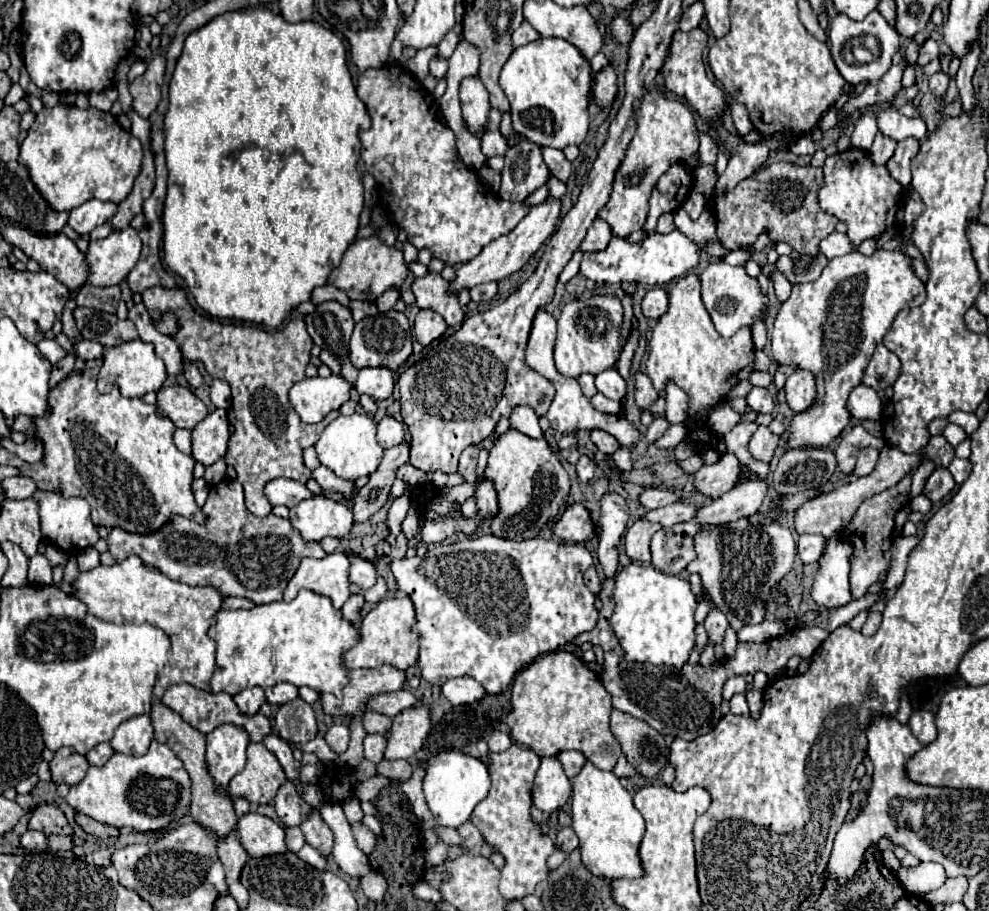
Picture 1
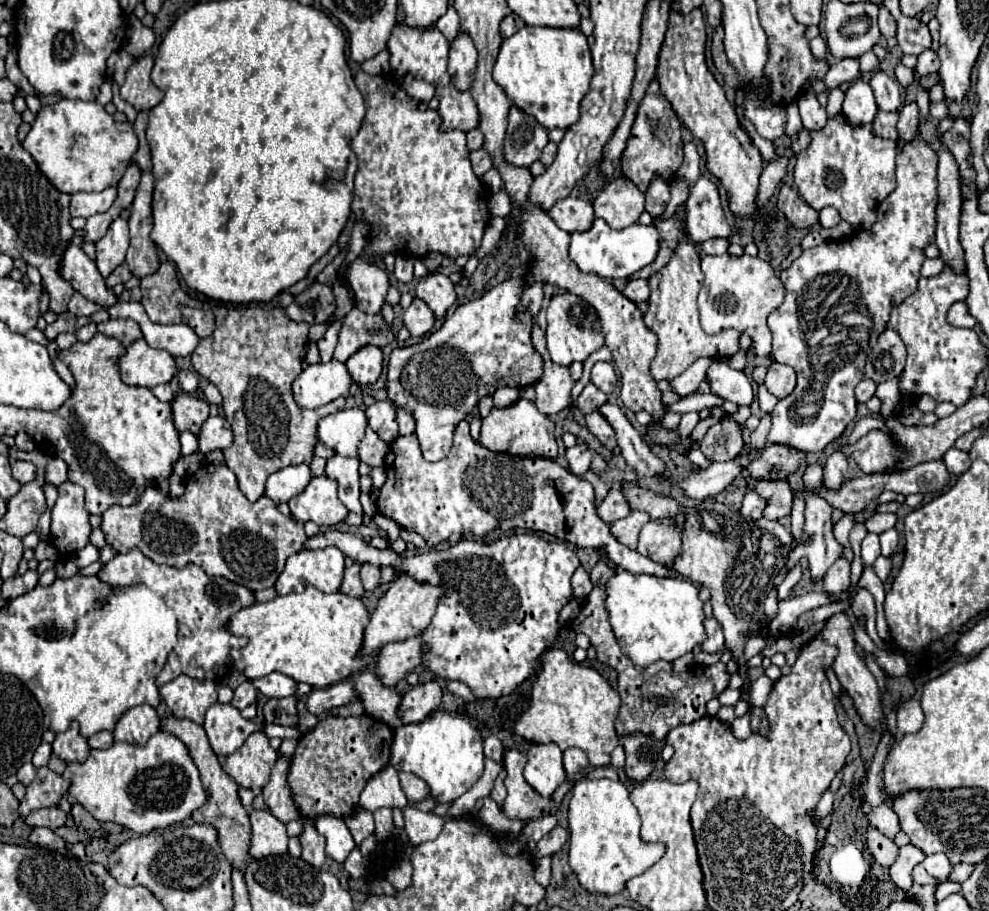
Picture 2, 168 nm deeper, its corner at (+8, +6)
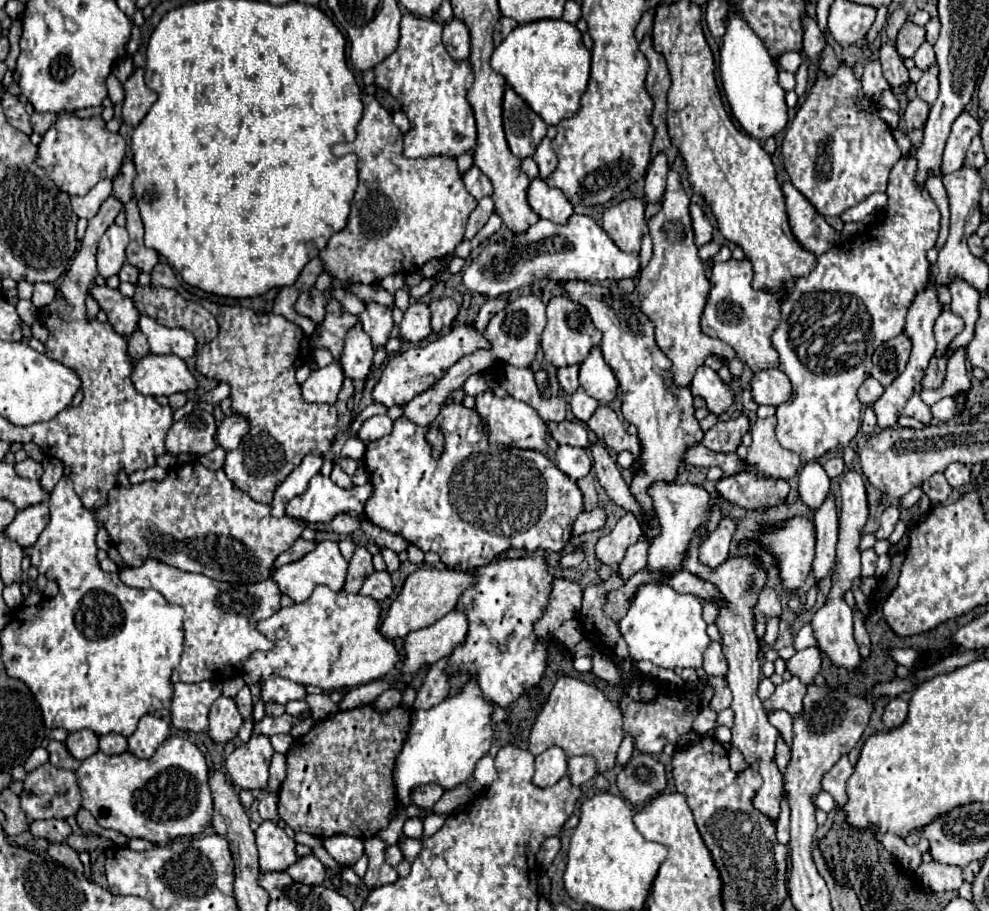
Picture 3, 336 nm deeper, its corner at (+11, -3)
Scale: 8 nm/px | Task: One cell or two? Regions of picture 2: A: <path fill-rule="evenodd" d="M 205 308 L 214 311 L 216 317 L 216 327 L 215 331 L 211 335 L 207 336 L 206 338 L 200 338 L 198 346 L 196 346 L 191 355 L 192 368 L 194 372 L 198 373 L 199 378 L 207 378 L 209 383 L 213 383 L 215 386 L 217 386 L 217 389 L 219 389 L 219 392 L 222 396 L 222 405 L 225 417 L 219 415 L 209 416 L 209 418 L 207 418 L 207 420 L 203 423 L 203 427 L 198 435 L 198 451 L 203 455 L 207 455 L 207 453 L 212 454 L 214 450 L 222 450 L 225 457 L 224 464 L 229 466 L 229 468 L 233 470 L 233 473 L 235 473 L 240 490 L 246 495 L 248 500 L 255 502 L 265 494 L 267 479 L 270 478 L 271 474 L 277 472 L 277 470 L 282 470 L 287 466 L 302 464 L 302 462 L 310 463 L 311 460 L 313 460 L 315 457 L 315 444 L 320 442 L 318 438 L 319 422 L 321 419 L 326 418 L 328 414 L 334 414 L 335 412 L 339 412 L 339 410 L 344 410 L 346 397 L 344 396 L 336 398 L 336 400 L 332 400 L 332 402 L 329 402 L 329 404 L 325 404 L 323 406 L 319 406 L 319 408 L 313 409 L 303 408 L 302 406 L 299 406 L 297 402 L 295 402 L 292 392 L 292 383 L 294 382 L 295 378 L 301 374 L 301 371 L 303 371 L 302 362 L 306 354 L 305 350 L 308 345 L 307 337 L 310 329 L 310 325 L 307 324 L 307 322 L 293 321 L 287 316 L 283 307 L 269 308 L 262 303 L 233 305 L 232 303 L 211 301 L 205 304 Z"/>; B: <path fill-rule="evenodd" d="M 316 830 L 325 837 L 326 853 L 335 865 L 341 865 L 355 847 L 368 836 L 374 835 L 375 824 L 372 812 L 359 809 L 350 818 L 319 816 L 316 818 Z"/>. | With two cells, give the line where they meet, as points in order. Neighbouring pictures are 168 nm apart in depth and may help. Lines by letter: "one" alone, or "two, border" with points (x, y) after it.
A: two, border (225, 416), (225, 419), (232, 428), (233, 439), (222, 450)
B: two, border (345, 819), (346, 827), (352, 835), (356, 846)

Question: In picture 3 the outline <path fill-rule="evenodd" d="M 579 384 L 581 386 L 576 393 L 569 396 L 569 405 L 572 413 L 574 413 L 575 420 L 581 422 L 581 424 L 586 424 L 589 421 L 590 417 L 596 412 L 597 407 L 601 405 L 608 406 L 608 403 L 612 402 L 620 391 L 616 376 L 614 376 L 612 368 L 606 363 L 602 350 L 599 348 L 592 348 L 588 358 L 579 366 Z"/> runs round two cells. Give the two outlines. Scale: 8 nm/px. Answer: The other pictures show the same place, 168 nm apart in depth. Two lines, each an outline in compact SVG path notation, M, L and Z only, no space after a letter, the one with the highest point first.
M592 348L588 358L579 366L579 384L590 397L599 401L599 406L608 406L620 391L616 376L599 348Z
M579 387L574 395L569 396L569 405L572 413L574 413L575 420L577 422L587 423L590 417L594 415L597 407L599 407L599 401L590 397L583 387Z

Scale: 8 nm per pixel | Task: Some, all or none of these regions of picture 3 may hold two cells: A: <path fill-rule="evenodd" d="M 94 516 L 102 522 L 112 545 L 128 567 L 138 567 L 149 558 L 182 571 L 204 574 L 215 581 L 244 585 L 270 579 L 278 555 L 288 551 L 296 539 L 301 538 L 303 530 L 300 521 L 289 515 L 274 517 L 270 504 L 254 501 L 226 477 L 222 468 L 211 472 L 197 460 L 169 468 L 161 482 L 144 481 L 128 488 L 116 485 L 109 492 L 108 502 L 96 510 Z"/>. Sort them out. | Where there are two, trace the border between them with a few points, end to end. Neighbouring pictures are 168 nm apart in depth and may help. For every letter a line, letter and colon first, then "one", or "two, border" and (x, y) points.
A: one

